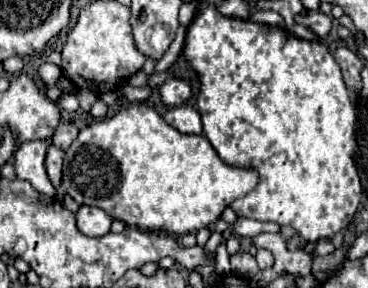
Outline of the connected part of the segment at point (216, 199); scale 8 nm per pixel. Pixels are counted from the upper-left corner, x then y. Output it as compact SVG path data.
M130 104L112 118L80 130L64 156L62 186L78 204L98 206L112 220L174 234L212 226L232 200L258 184L254 170L226 166L204 136L180 134L146 104Z

